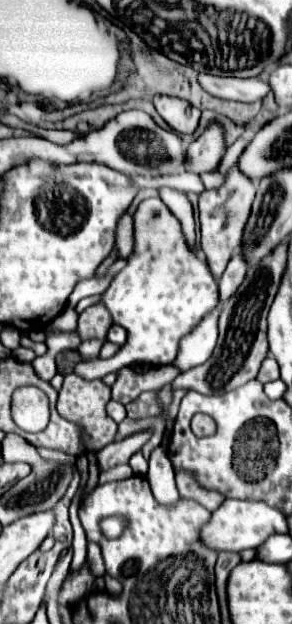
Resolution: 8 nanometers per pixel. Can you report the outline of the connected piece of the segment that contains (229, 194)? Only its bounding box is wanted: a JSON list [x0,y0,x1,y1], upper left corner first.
[199,166,255,280]

